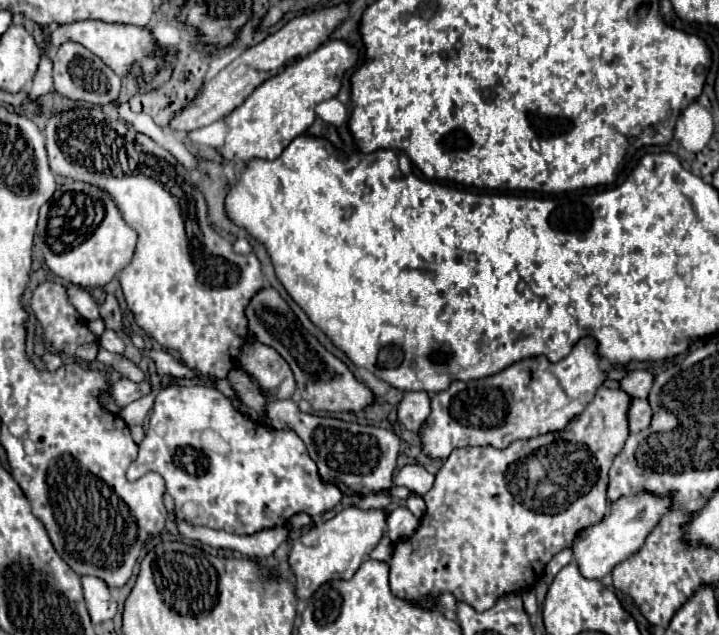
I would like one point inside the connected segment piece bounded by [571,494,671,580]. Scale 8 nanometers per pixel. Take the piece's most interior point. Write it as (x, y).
(597, 550)

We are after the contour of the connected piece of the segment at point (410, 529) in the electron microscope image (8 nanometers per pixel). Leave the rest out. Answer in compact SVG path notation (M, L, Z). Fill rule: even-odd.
M397 508L387 516L387 536L391 540L407 540L409 536L413 536L417 526L419 520L407 508Z

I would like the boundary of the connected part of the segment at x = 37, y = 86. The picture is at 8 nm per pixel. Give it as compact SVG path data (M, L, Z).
M43 54L41 62L39 62L39 70L37 70L37 76L33 80L33 86L29 90L29 100L37 100L39 96L45 96L53 92L53 78L51 78L51 58L47 54Z

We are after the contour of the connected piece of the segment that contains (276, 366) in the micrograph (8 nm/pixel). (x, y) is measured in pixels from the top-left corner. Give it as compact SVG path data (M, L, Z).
M247 342L239 356L239 366L265 392L265 402L287 400L295 392L295 378L289 364L269 346Z

